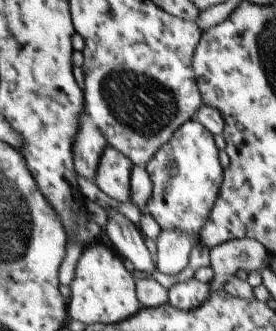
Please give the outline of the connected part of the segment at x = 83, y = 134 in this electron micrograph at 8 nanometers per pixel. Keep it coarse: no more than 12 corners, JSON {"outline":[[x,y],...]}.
{"outline":[[85,110],[75,133],[75,172],[94,182],[107,146]]}

